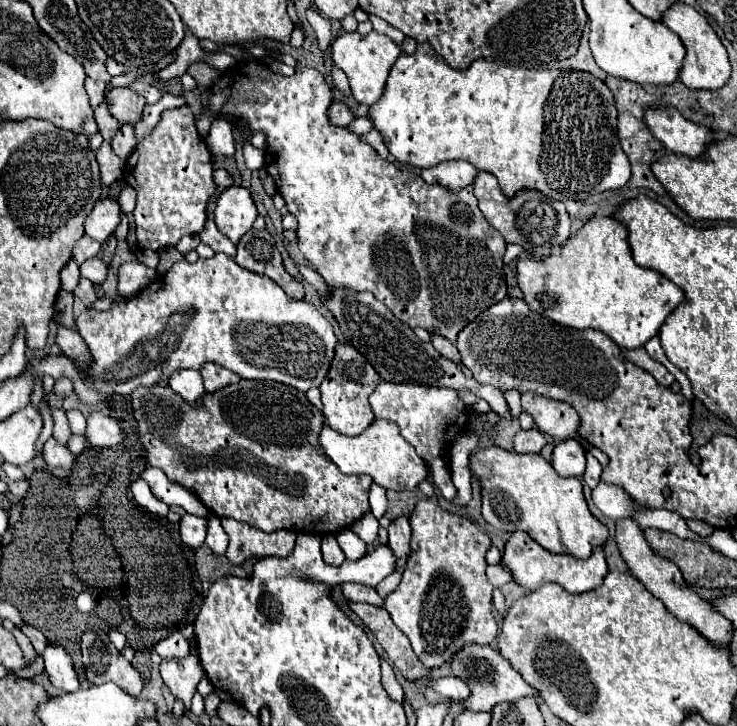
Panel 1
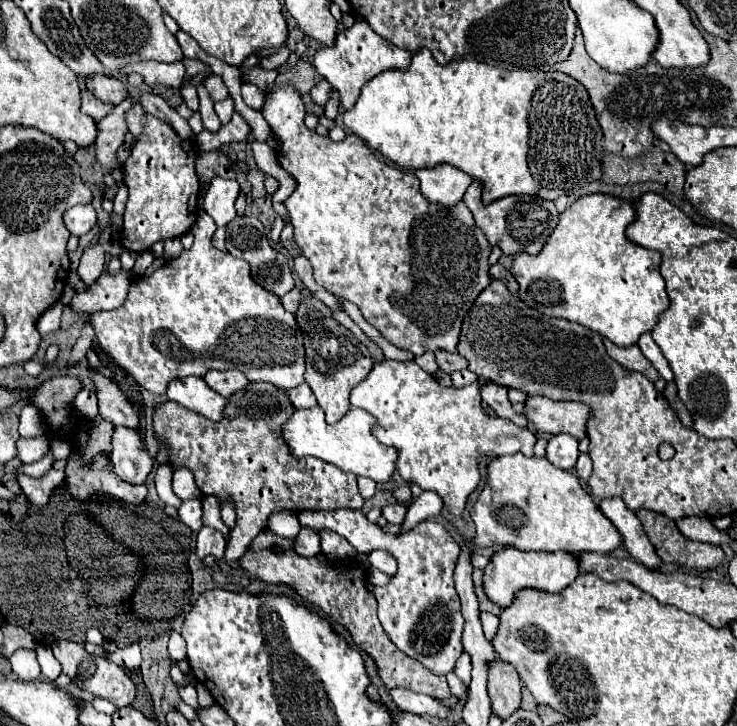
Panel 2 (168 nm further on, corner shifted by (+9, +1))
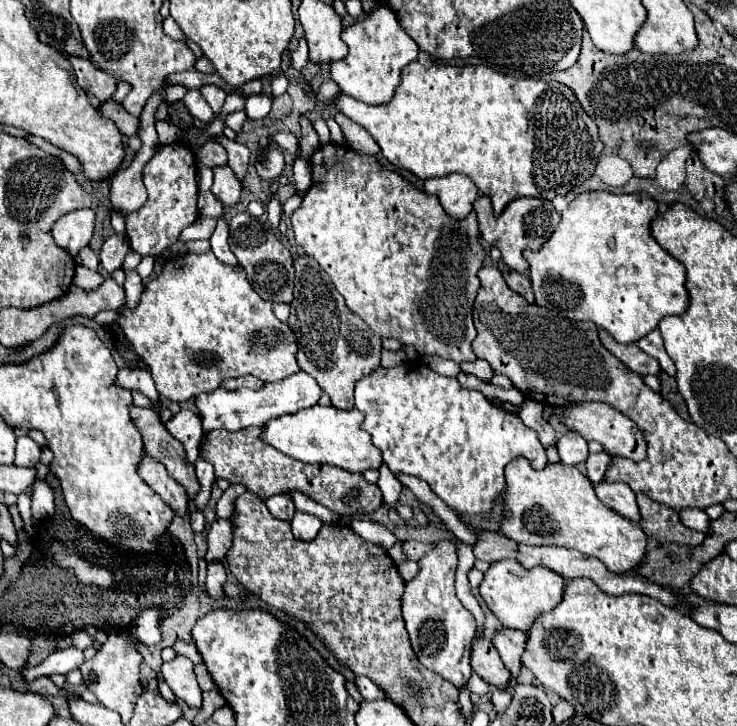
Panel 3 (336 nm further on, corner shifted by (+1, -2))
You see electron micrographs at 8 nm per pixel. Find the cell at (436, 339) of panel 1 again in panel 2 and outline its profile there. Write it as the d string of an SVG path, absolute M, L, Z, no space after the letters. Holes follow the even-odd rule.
M437 350L437 352L435 352L435 358L437 358L437 364L439 364L439 370L441 370L441 372L447 372L447 374L451 374L451 372L455 372L455 370L467 368L465 358L463 358L461 354L457 354L457 352Z

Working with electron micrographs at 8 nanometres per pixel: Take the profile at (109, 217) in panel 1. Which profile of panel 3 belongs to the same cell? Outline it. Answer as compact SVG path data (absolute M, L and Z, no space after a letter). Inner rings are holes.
M77 209L53 223L53 239L59 247L63 247L73 257L79 249L83 249L93 235L95 213L91 209Z

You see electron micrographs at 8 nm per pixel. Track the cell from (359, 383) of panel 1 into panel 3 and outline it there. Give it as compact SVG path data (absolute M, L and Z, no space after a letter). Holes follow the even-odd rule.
M311 255L295 257L295 287L293 287L293 301L291 301L291 313L289 313L289 327L295 333L297 339L297 363L299 367L315 377L315 381L321 385L321 389L331 397L333 407L337 409L353 409L353 387L355 383L379 367L381 359L381 337L361 321L349 307L345 305L343 297L337 293L335 285L329 281L329 275L321 269L321 265Z

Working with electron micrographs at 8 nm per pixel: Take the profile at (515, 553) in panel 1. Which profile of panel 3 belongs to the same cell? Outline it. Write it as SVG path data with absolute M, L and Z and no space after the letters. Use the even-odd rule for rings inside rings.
M495 561L485 571L485 577L479 585L479 593L485 599L487 607L493 611L493 615L501 621L505 629L519 629L529 631L533 625L533 619L555 609L563 597L565 579L557 577L551 569L545 567L533 567L523 569L517 561Z

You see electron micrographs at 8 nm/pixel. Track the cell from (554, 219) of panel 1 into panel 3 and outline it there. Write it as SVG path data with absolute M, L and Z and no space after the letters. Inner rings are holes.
M479 195L477 201L473 203L473 209L477 213L479 233L483 235L483 239L489 245L497 247L501 251L501 261L517 273L529 271L527 261L523 259L521 251L523 249L539 249L551 237L557 221L561 219L561 215L555 211L555 207L549 201L541 201L541 199L517 199L507 205L507 209L505 209L505 213L501 213L501 217L495 217L489 197Z

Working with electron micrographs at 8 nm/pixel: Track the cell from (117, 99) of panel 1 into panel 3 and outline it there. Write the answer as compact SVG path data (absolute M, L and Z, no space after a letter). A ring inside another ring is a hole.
M69 55L69 61L73 65L73 71L75 71L75 77L77 77L77 83L81 89L95 95L101 103L111 99L111 95L117 89L117 81L111 75L97 69L89 59Z

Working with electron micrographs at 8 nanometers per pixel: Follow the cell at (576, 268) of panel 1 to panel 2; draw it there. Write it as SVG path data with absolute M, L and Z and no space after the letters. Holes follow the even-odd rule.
M591 194L591 196L583 196L583 198L579 198L577 202L573 202L573 204L559 216L559 224L557 224L557 228L555 228L555 232L553 232L553 234L555 234L555 244L553 244L553 248L551 248L551 254L553 254L553 256L545 256L547 250L543 248L543 258L541 258L541 254L537 254L537 256L517 254L517 256L513 258L511 274L515 276L515 280L517 280L517 284L519 284L519 298L521 298L525 304L529 304L531 308L535 308L535 310L539 310L541 314L545 314L545 316L565 318L565 320L569 320L569 322L583 324L583 326L591 328L593 332L597 332L597 334L609 338L609 340L611 340L613 344L617 344L617 346L633 346L641 334L651 332L651 330L657 326L659 314L669 306L669 296L667 296L667 292L665 292L665 280L663 280L661 274L659 274L661 256L659 256L657 252L653 252L653 250L649 252L647 248L639 248L639 246L635 246L633 242L629 242L629 240L625 238L625 228L633 222L633 218L635 218L633 206L631 206L629 202L625 202L625 200L615 198L615 196Z

